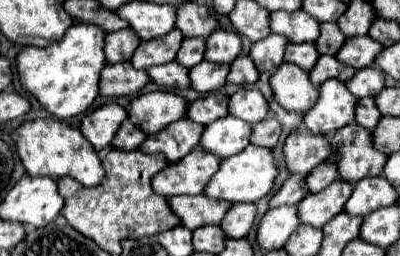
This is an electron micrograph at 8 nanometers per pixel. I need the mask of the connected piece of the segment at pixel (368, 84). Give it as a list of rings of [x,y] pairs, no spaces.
[[[362,68],[354,74],[352,80],[346,82],[348,90],[356,96],[356,98],[366,98],[366,96],[378,96],[384,90],[384,76],[378,68]]]

